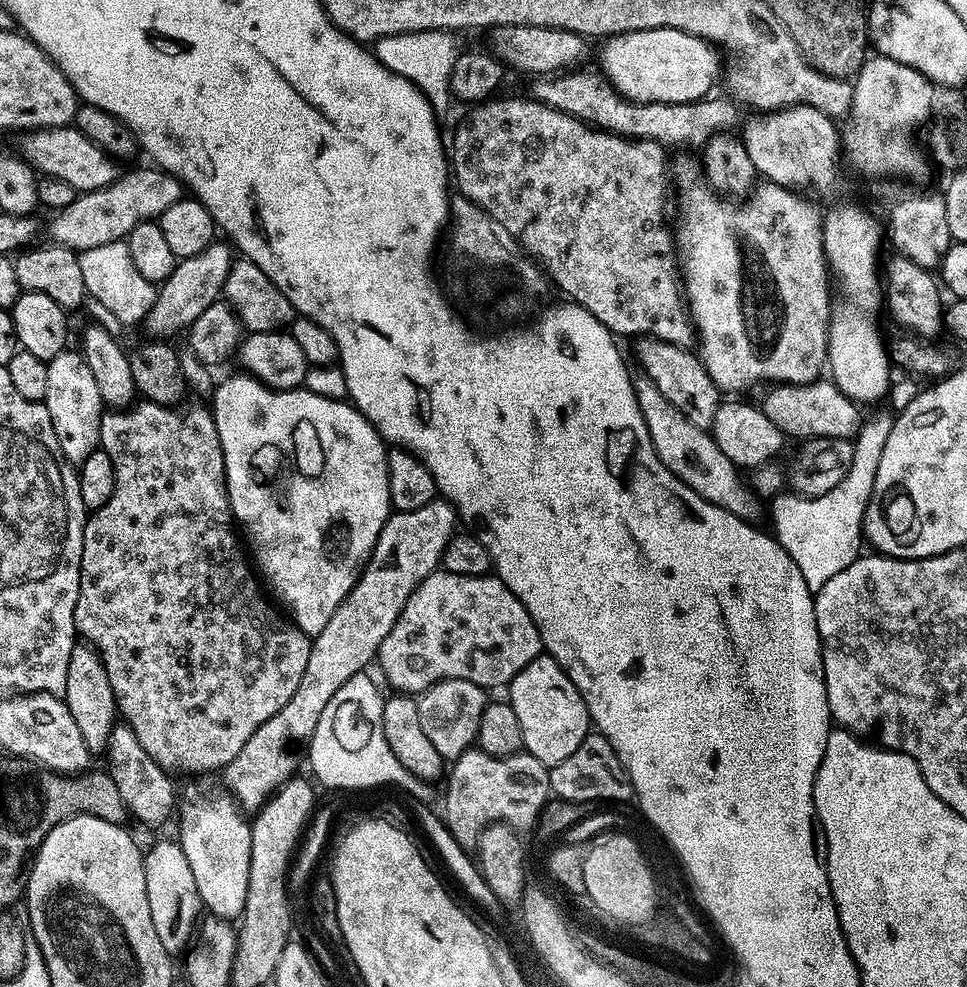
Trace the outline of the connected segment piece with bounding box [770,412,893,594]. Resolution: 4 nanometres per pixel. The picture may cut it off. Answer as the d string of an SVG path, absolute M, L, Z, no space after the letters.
M880 412L861 423L860 433L854 438L854 462L849 465L844 481L834 486L834 490L821 496L781 494L771 497L774 535L790 558L798 562L798 570L802 570L802 578L806 578L806 586L810 586L813 594L820 592L834 574L842 574L842 570L861 555L860 540L862 544L865 539L864 515L874 490L874 478L878 478L878 461L882 450L886 450L892 422L891 415Z

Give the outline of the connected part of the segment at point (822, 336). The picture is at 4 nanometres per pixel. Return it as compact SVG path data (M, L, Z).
M692 160L675 161L674 188L680 191L680 212L684 221L678 228L678 256L682 261L682 287L686 297L688 311L693 325L698 333L698 355L704 361L704 369L716 383L716 387L724 394L744 394L747 388L755 384L775 386L777 384L812 384L821 379L828 359L828 325L832 322L833 297L828 297L828 280L830 284L830 269L824 259L824 216L810 201L807 195L799 191L783 188L777 184L761 183L747 197L746 202L733 202L712 191L708 187L699 163Z

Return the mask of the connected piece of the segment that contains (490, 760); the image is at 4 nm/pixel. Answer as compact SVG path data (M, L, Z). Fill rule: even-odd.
M473 746L451 761L447 773L448 789L444 792L444 812L442 819L447 824L450 834L467 850L472 850L480 843L480 836L491 824L509 824L517 830L530 829L537 823L540 812L550 799L552 787L548 773L549 765L538 762L526 751L515 752L512 756L495 756L483 752L478 746Z

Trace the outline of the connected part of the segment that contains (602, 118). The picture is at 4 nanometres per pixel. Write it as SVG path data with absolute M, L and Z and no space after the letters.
M569 70L563 74L548 74L543 78L533 79L531 95L541 104L570 114L602 132L627 136L629 140L656 140L669 149L699 149L707 144L711 136L727 133L734 129L732 127L736 123L741 123L741 109L728 98L705 98L695 104L635 104L633 100L627 100L625 96L620 95L603 75L595 71L584 71L588 70Z

